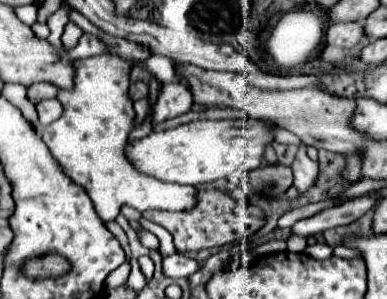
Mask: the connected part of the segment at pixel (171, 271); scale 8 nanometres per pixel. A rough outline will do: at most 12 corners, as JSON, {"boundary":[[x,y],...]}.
{"boundary":[[181,253],[163,259],[167,277],[191,277],[201,267]]}

